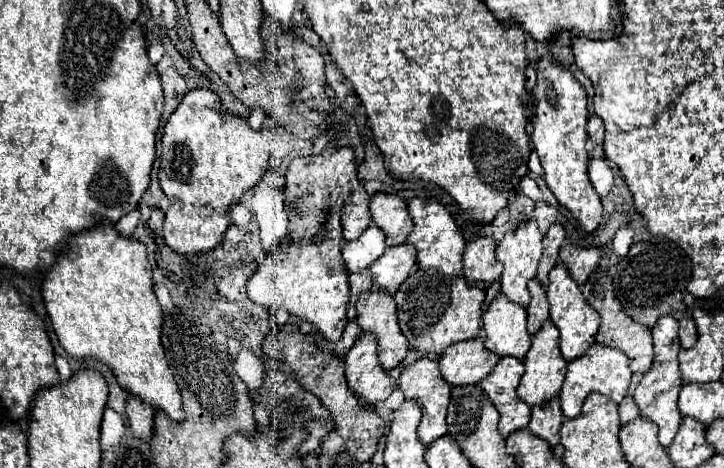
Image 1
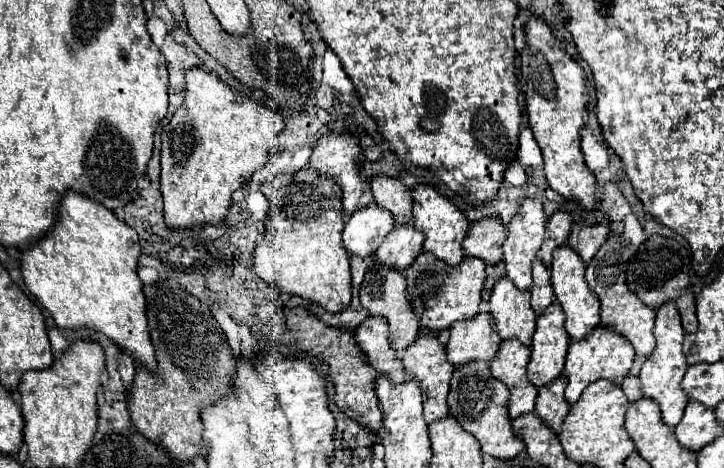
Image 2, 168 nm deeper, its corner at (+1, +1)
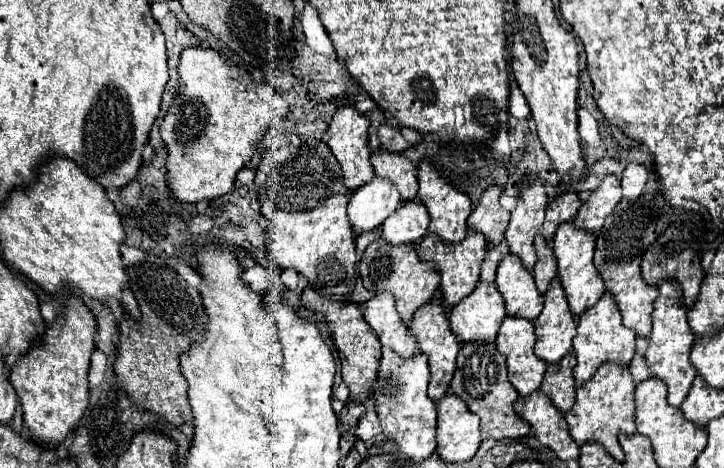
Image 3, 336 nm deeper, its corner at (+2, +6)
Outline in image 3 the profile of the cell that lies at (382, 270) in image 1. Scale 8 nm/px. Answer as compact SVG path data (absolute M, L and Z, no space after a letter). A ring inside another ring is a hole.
M407 201L399 205L399 209L387 217L387 221L381 225L383 233L381 237L391 245L403 245L411 243L417 245L429 227L429 213L423 203L419 201Z

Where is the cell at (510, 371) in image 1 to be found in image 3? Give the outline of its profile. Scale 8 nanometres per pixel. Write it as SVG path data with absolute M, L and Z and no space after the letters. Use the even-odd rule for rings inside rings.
M505 317L495 345L507 359L509 381L517 389L517 393L521 397L529 397L531 393L535 393L543 381L547 365L533 353L533 323L527 319Z

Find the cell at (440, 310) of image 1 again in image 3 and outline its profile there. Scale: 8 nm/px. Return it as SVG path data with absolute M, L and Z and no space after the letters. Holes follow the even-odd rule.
M469 231L467 237L457 245L447 245L433 233L427 233L423 237L423 241L417 245L419 259L421 261L431 261L435 265L435 269L439 271L439 275L441 275L439 289L441 289L441 295L443 295L443 301L445 301L447 307L457 305L463 297L473 293L473 289L475 289L475 285L479 281L481 263L485 259L485 253L487 253L485 237L481 233L473 233L473 231Z

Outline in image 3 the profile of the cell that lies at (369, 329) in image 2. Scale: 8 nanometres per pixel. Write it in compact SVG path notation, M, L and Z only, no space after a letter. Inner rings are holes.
M389 293L377 295L363 305L363 317L385 349L395 349L403 359L411 359L417 345L409 327L401 323L395 301Z

